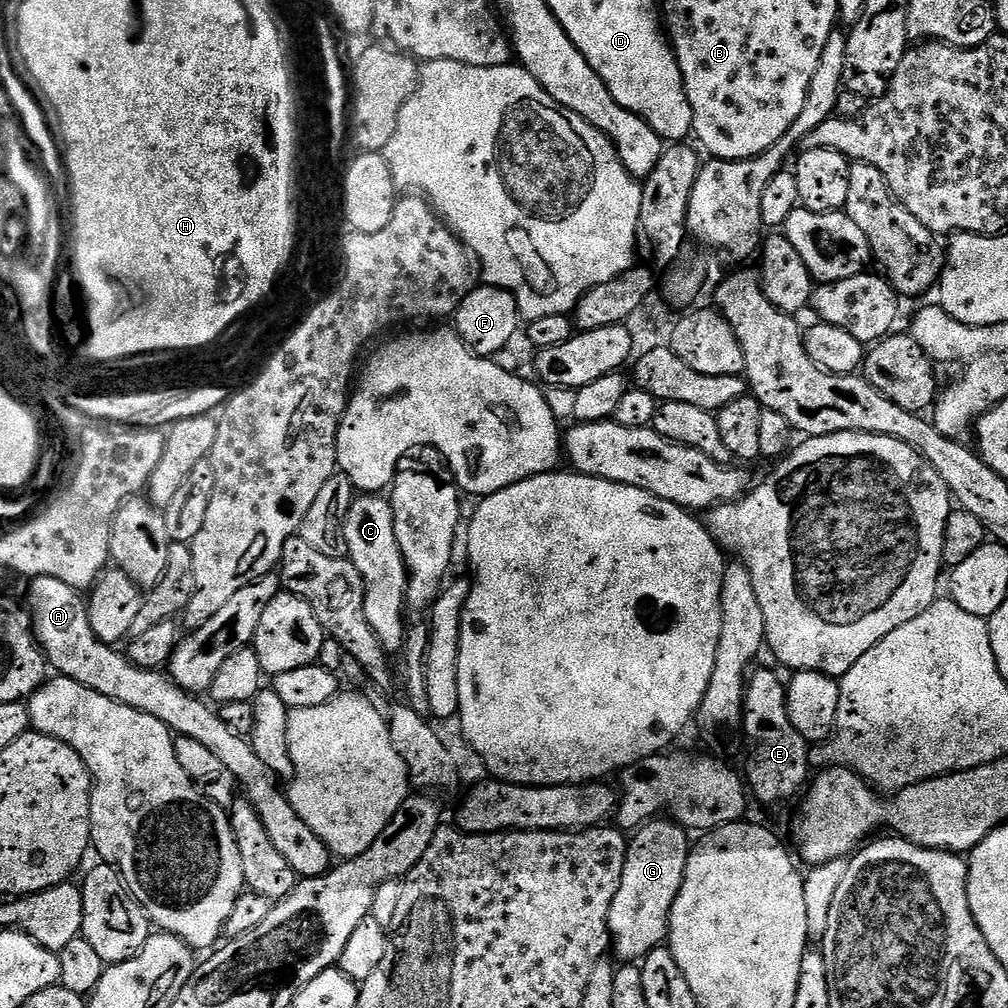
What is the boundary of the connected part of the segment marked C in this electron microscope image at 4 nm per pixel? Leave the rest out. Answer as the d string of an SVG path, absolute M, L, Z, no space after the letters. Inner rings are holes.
M380 494L357 495L348 511L344 533L348 559L356 567L358 574L362 574L366 622L370 622L370 630L378 634L378 642L382 642L385 652L403 653L406 639L404 608L406 609L408 594L408 567L404 564L404 555L398 546L398 534L394 534L391 503Z

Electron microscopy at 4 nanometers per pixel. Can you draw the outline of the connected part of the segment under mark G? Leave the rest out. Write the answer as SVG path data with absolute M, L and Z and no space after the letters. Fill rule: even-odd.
M657 818L635 829L628 846L626 866L622 870L622 886L618 894L614 894L608 915L612 948L617 961L643 961L667 941L672 907L686 878L690 851L688 839L689 833L671 818Z

